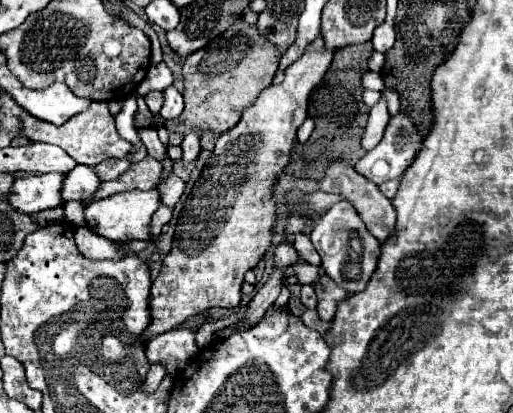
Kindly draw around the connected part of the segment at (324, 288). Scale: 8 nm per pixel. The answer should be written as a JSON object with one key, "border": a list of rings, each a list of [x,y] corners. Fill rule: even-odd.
{"border":[[[326,274],[318,276],[318,280],[312,284],[314,290],[318,292],[318,314],[320,314],[320,320],[322,322],[330,322],[336,314],[336,306],[338,302],[342,302],[348,292],[344,288],[340,288],[332,278],[328,278]]]}

